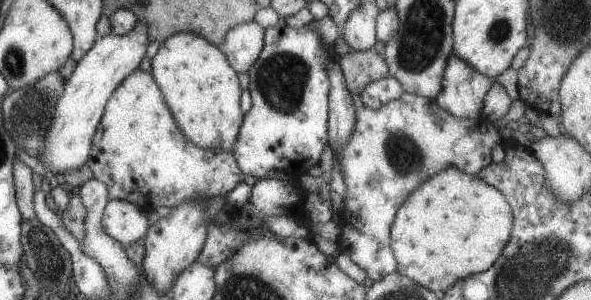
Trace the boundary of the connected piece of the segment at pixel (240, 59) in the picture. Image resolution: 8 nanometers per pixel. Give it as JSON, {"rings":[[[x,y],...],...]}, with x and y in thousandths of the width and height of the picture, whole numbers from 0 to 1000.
{"rings":[[[433,70],[398,83],[382,113],[377,153],[387,213],[403,240],[418,240],[435,207],[447,153],[447,93]]]}

